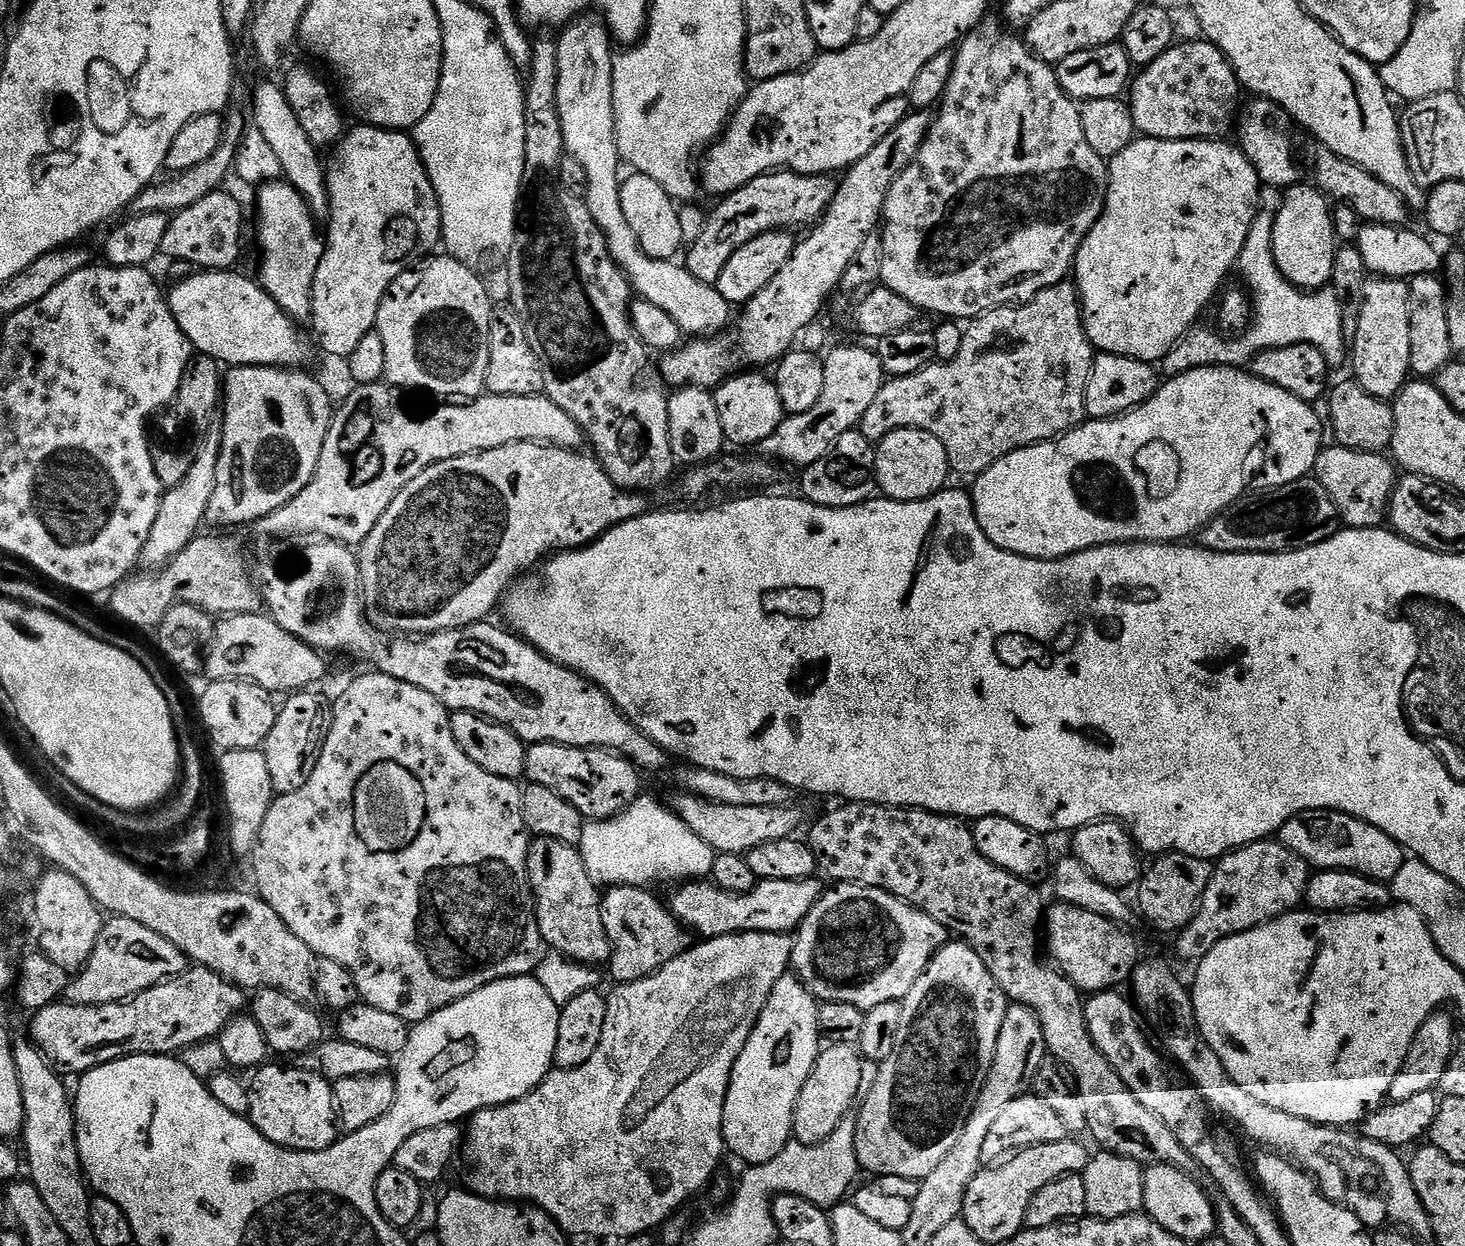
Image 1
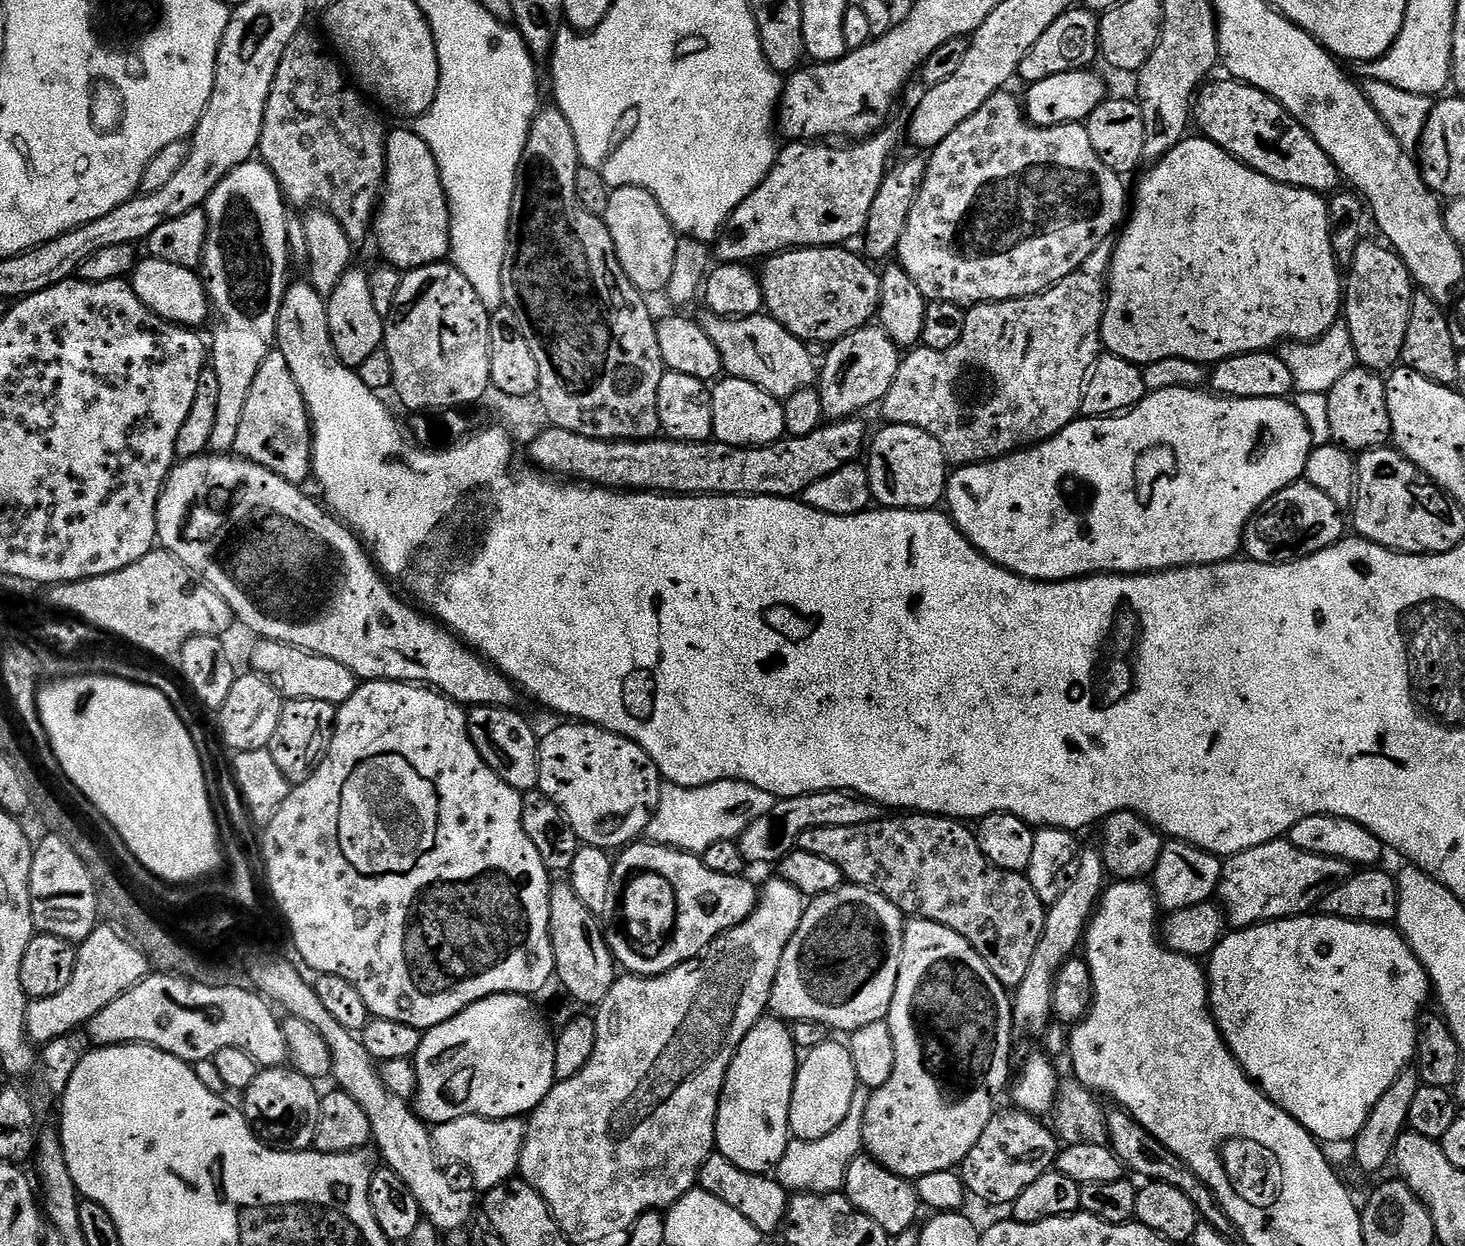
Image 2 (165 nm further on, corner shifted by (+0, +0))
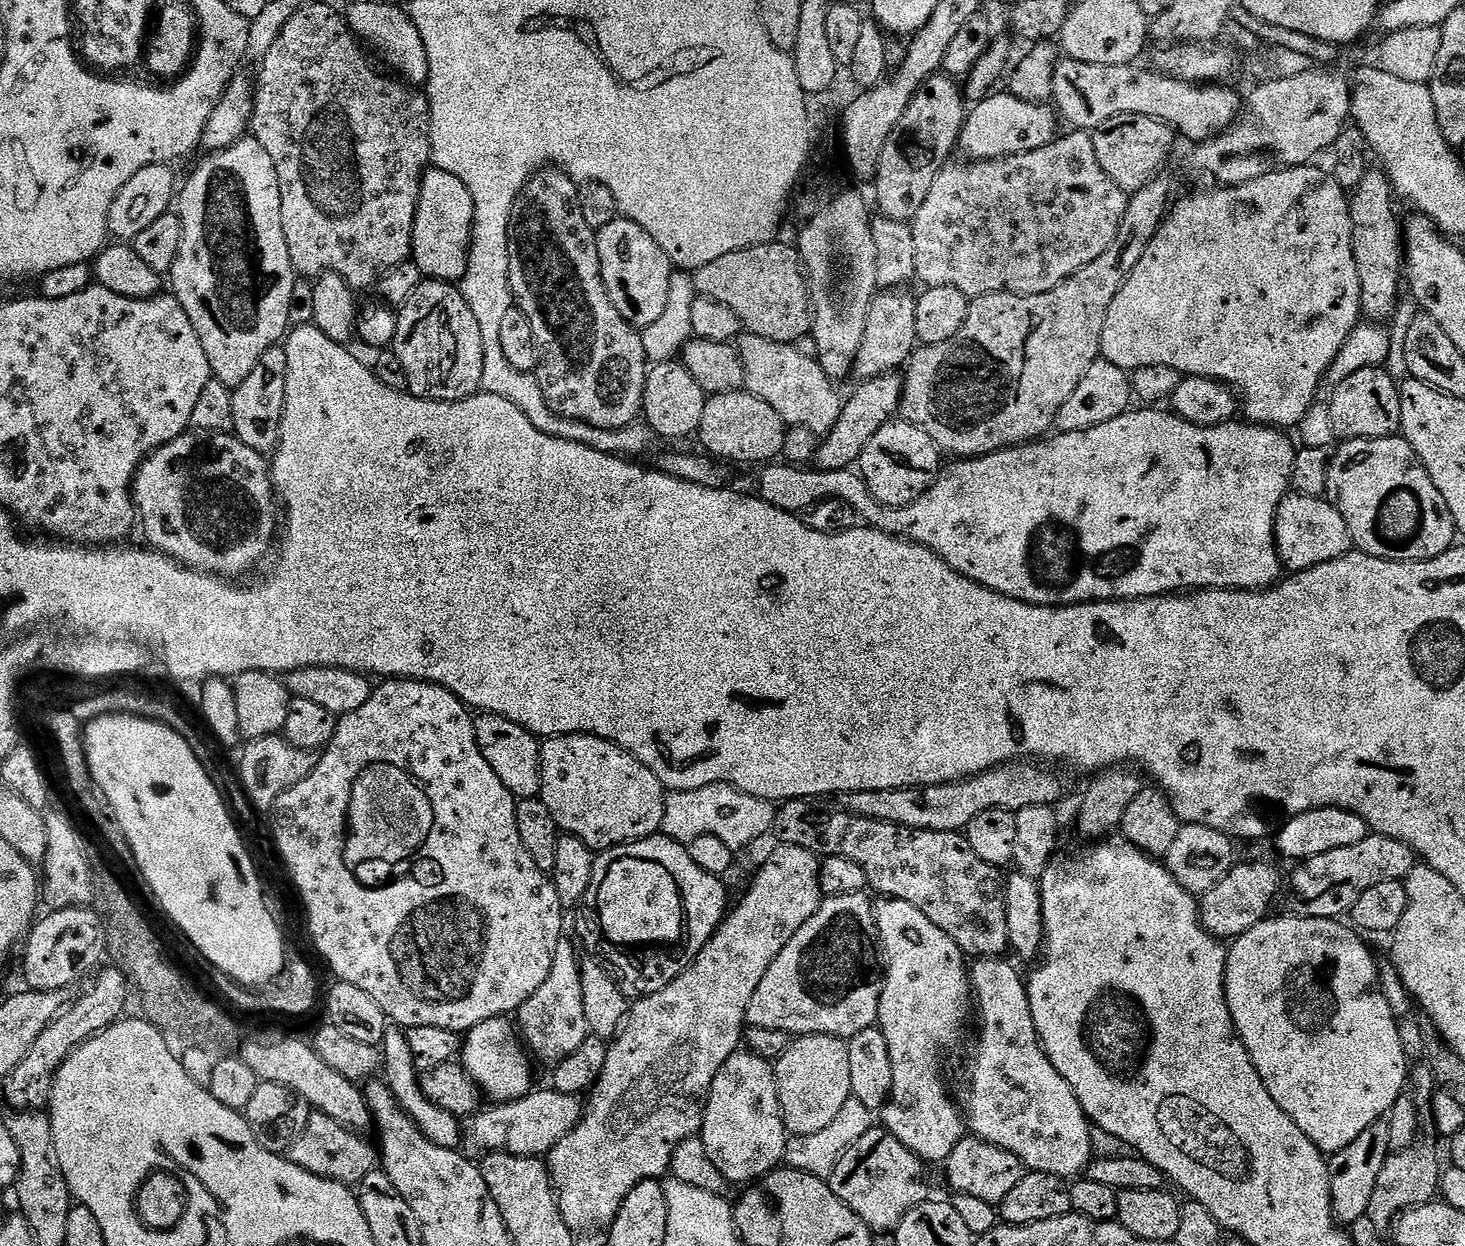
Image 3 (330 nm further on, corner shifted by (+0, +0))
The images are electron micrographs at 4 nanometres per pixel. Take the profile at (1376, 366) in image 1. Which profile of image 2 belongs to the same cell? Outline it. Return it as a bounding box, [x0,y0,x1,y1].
[1342,239,1414,374]

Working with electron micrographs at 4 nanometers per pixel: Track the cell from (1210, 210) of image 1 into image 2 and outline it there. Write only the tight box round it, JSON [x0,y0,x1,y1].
[1100,134,1342,366]

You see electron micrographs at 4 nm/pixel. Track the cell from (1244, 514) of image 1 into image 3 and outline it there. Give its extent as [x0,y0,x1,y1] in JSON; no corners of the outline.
[1274,496,1353,573]

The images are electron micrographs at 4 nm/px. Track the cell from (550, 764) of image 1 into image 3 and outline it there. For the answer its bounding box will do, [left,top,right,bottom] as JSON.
[539,734,665,849]

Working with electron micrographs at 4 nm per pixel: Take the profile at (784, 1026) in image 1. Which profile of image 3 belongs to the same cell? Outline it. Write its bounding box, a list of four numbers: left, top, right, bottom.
[698,1050,789,1185]

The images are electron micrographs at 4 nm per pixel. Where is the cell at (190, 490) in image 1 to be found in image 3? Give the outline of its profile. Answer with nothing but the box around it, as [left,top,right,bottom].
[170,134,298,390]

